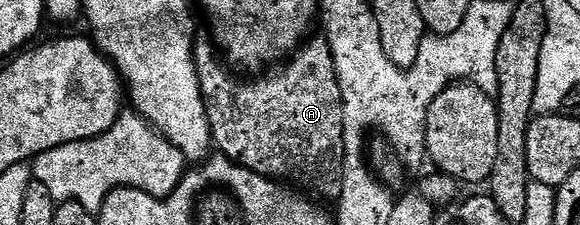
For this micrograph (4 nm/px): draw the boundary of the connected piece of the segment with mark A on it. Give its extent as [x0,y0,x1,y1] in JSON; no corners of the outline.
[193,39,345,203]

